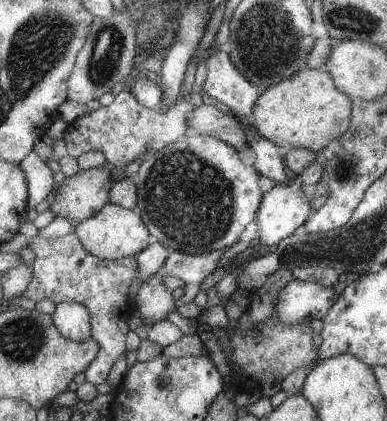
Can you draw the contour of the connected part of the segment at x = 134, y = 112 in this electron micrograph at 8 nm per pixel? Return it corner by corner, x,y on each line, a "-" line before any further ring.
123,90
114,97
108,106
102,106
97,111
87,113
84,117
69,123
65,143
72,157
79,158
89,152
100,152
109,161
110,167
125,169
137,165
143,160
147,151
159,145
171,145
182,139
189,131
189,121
195,111
195,106
187,102
177,102
165,113
147,109
140,105
132,92

